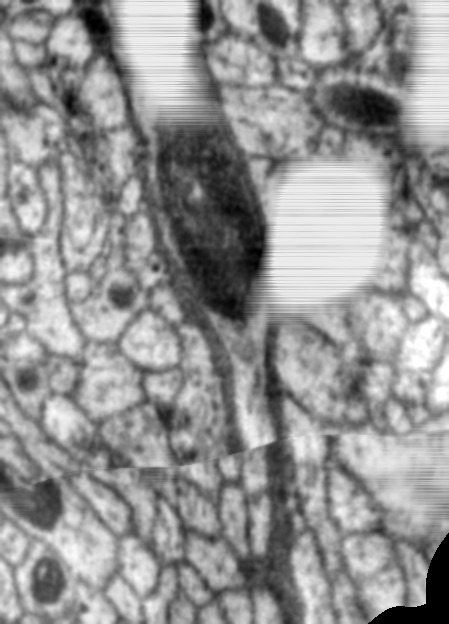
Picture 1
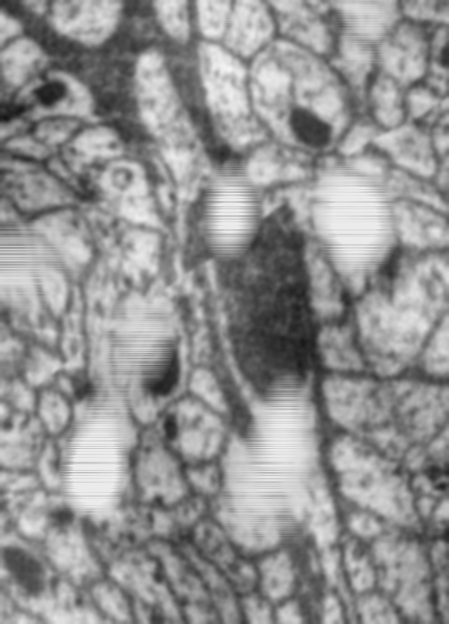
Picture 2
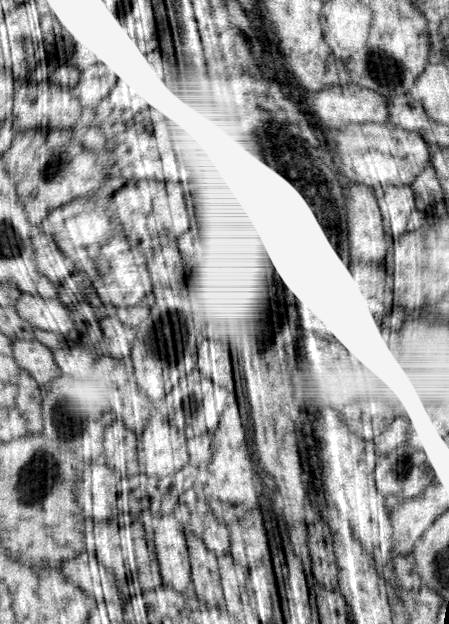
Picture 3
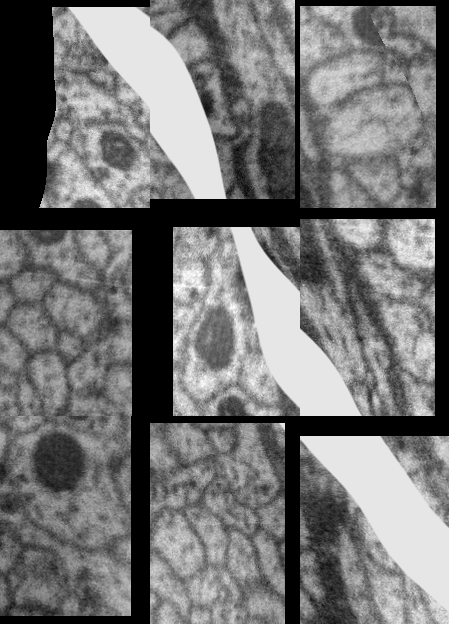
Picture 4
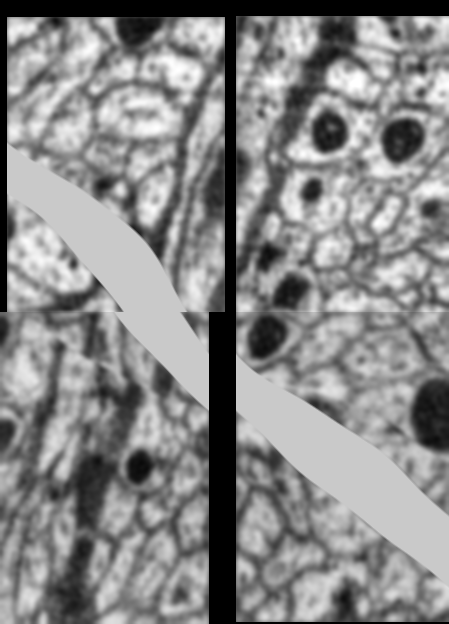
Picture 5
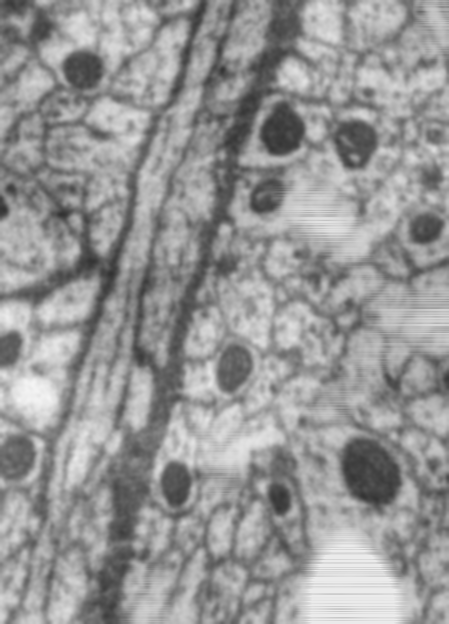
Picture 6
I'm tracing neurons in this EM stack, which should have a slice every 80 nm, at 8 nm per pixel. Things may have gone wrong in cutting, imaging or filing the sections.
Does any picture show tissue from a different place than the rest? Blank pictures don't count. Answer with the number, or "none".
none

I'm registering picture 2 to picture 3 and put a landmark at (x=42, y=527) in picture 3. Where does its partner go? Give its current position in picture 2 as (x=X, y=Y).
(x=74, y=559)

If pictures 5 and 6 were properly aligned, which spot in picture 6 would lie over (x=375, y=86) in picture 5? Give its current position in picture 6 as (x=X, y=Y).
(x=324, y=83)

